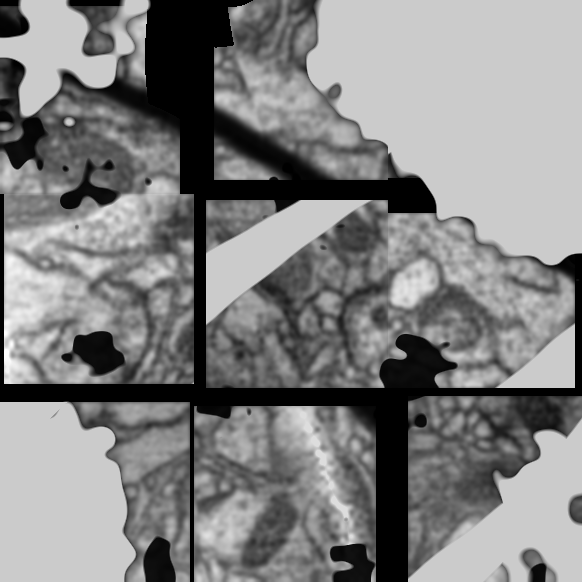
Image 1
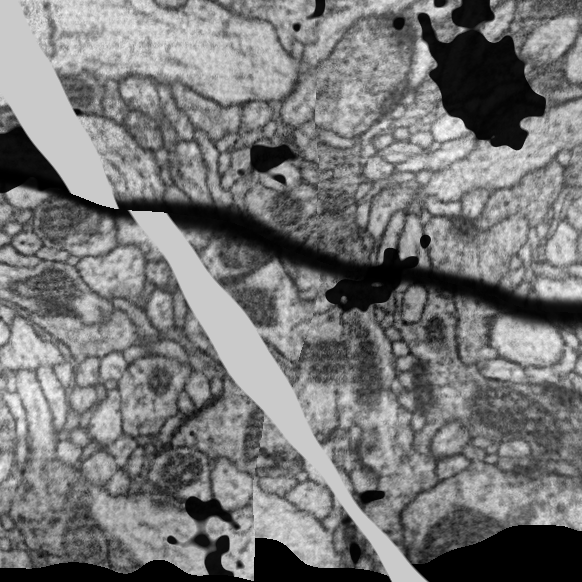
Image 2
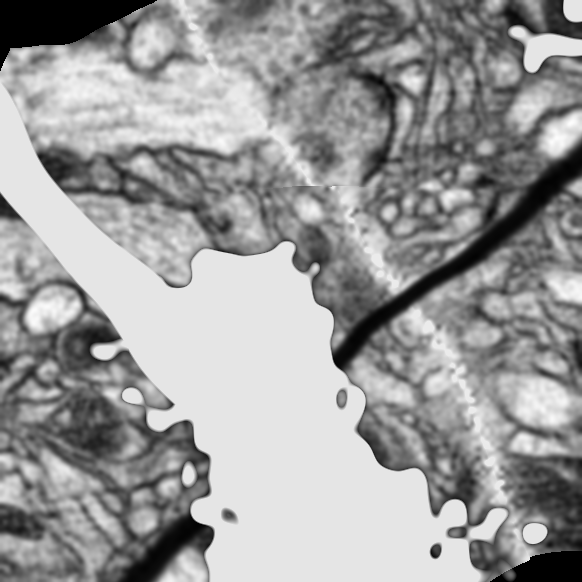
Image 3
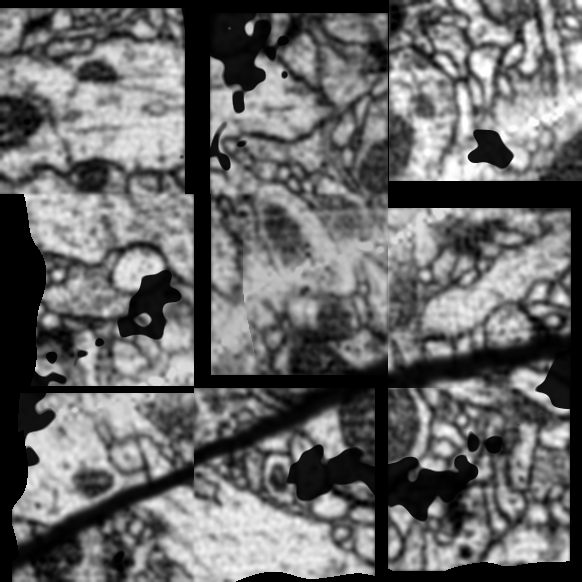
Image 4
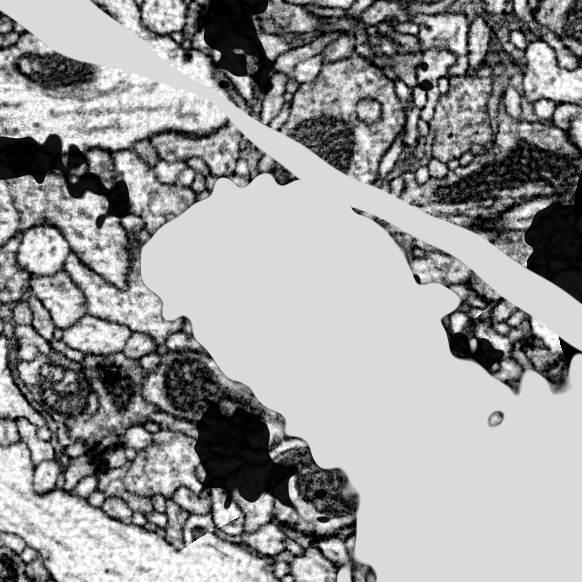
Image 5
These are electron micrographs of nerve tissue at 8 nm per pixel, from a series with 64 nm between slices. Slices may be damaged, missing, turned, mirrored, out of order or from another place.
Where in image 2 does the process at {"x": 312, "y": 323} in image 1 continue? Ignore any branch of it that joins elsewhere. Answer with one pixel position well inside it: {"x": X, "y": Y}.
{"x": 88, "y": 373}

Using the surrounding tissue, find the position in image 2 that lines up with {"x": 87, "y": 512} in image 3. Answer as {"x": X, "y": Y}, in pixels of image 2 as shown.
{"x": 36, "y": 374}

